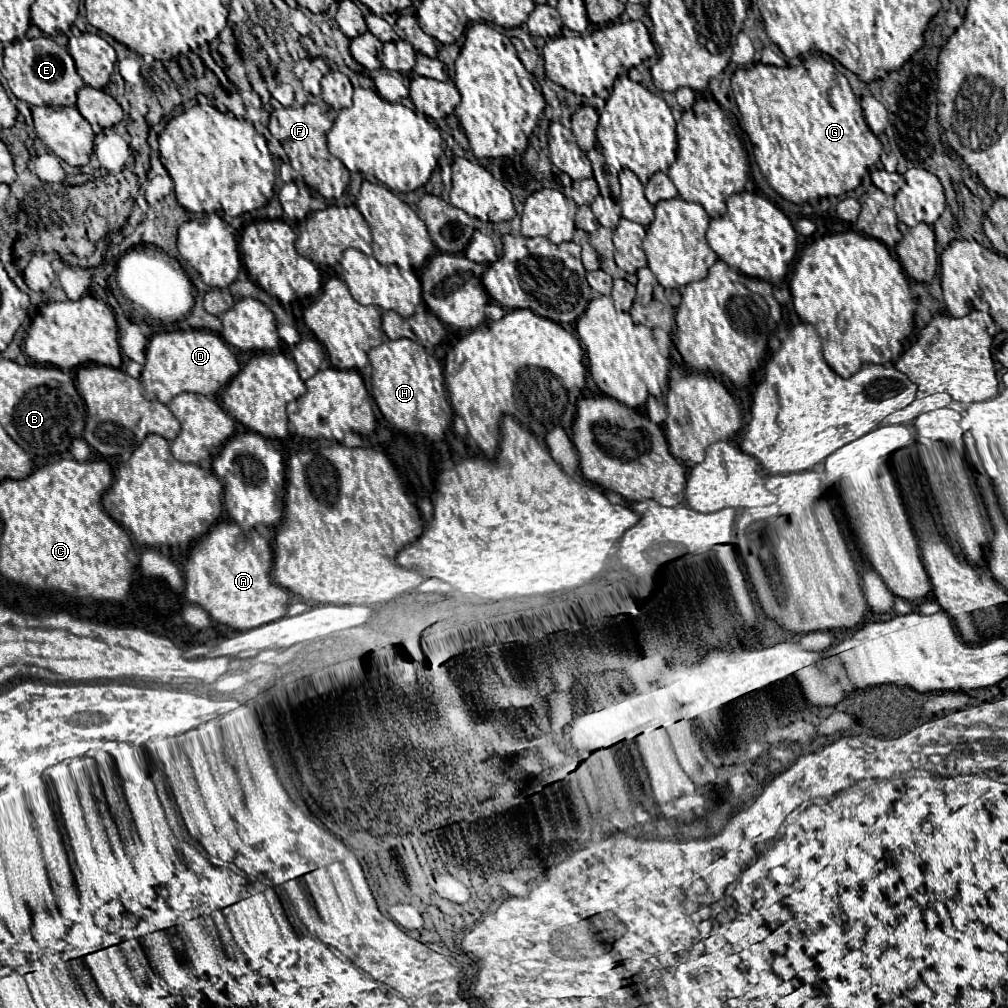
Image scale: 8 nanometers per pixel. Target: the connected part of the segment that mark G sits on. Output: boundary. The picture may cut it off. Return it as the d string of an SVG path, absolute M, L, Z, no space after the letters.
M811 55L811 57L804 57L799 67L773 67L773 65L763 65L763 63L755 63L747 69L739 69L735 71L735 75L731 77L731 87L733 87L733 95L735 95L735 101L737 101L737 107L741 111L741 117L743 117L743 125L745 125L745 131L753 143L753 155L755 155L755 161L759 165L759 169L763 171L763 175L767 177L769 185L787 201L795 203L795 205L805 205L805 203L811 203L811 201L817 201L817 199L823 199L823 197L843 197L845 193L857 189L863 181L863 177L869 173L869 167L873 167L875 163L879 163L879 155L883 153L883 145L881 141L873 135L873 131L867 127L865 123L865 117L863 117L863 109L857 101L857 97L853 95L845 75L841 75L833 63L825 61L823 57L819 55Z

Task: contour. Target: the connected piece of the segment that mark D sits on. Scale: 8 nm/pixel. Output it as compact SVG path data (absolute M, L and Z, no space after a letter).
M201 329L171 331L159 333L149 341L147 363L141 373L141 383L145 387L145 399L169 405L169 401L179 393L215 395L233 379L233 373L237 373L237 369L239 363L235 353L219 335Z

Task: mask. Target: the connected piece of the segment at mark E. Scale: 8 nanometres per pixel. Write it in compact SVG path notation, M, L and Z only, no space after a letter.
M21 37L13 41L5 53L3 53L3 77L9 83L9 89L19 101L25 101L29 107L39 107L39 105L75 105L77 101L77 91L83 87L83 79L75 71L75 63L71 55L67 53L65 47L59 47L51 37L37 37L37 39L27 39Z

